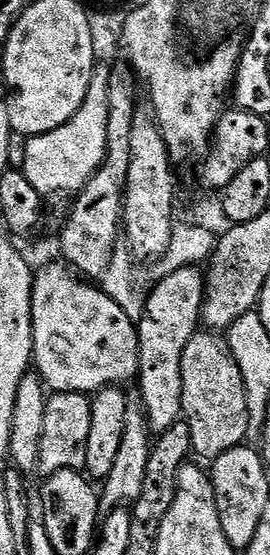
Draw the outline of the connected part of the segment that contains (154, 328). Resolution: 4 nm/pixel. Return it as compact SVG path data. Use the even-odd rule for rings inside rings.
M185 267L164 275L151 288L147 305L137 321L139 399L147 418L148 430L155 435L171 428L182 416L181 355L185 345L198 332L205 298L205 279L197 271Z

